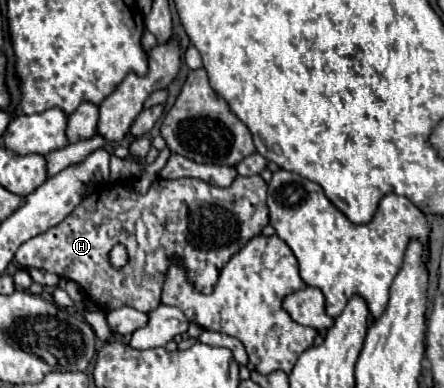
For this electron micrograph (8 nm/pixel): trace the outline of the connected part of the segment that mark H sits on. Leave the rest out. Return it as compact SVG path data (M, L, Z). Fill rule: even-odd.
M258 174L236 176L228 188L210 186L196 178L158 178L150 184L146 194L136 192L132 180L110 182L108 188L100 188L100 194L92 192L82 198L58 226L24 242L16 252L16 262L22 268L42 268L60 278L74 280L104 312L122 306L150 312L160 304L164 274L174 252L184 258L194 286L204 294L212 292L218 272L228 258L268 224L266 188L266 182ZM136 224L142 224L140 230L144 230L148 240L144 260L140 254L140 262L136 262ZM116 244L126 246L130 256L130 262L120 270L110 266L108 260Z

